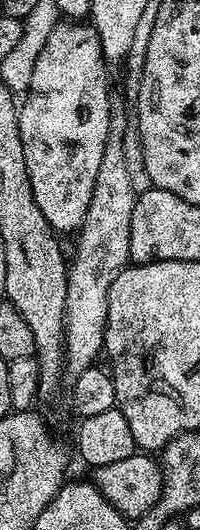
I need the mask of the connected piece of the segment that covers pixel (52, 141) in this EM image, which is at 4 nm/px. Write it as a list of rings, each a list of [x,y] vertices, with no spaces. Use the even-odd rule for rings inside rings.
[[[62,22],[44,36],[42,49],[33,57],[30,69],[28,91],[30,97],[21,101],[18,114],[20,142],[24,146],[24,162],[28,178],[32,182],[32,194],[40,214],[54,229],[55,233],[77,233],[82,227],[96,176],[100,174],[100,158],[104,158],[104,146],[110,137],[112,107],[110,88],[106,85],[108,61],[102,53],[101,40],[97,30],[86,22]]]

